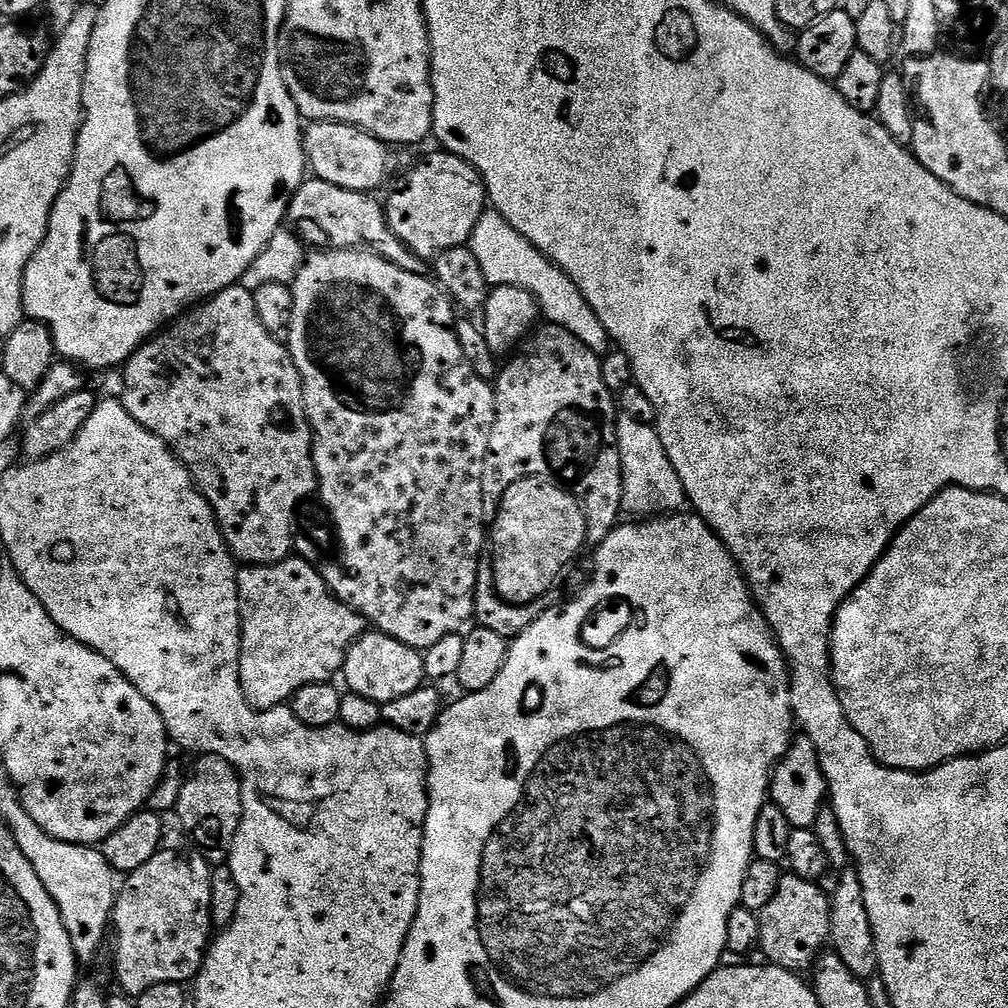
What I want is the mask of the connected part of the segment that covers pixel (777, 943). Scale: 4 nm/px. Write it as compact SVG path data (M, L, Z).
M784 874L780 877L778 894L766 902L759 912L759 951L769 965L785 968L788 972L804 974L815 965L817 957L825 951L830 934L830 897L820 889L815 880L803 880L801 876Z

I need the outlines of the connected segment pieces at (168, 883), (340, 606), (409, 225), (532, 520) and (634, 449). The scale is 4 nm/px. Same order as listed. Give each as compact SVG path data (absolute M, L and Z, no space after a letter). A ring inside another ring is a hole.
M161 850L157 856L150 858L150 862L146 862L146 866L138 866L138 870L127 873L125 880L128 881L125 884L123 881L112 911L110 924L114 936L116 932L116 980L132 998L139 998L143 992L150 990L150 986L158 986L162 982L184 984L191 981L204 965L214 932L210 910L213 865L205 860L200 850L168 851Z
M292 554L286 560L279 560L276 564L258 564L255 566L244 566L237 571L236 589L240 592L240 685L242 694L251 708L257 712L265 712L271 708L279 708L287 705L292 699L292 695L302 686L310 682L329 682L332 675L339 673L344 667L344 659L350 650L350 646L366 631L366 621L359 612L354 611L350 606L346 606L328 588L324 580L321 569L313 561L304 560L301 556Z
M435 150L421 164L416 164L404 176L404 181L386 199L386 215L390 230L417 256L435 258L442 250L463 248L472 237L474 226L486 211L484 179L476 167L453 152Z
M527 476L519 479L507 488L506 494L500 500L499 512L493 519L490 526L490 546L494 548L491 554L493 568L495 570L495 588L496 592L503 600L509 604L519 604L521 606L530 606L537 603L536 600L542 597L554 584L556 578L561 574L562 570L575 558L576 554L583 548L585 542L588 542L590 536L590 521L584 512L584 508L578 503L576 496L572 495L569 490L559 485L556 481L550 480L542 476Z
M620 414L616 417L616 445L622 466L622 502L620 511L628 518L652 518L657 514L676 514L685 507L686 497L682 478L674 470L674 462L662 446L662 438L653 425L638 422ZM628 515L628 516L627 516Z

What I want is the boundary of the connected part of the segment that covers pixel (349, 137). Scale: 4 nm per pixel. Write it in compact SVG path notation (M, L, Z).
M318 120L303 129L304 159L311 175L339 188L355 192L375 193L388 176L389 145L355 128L353 124L339 124L337 120Z

